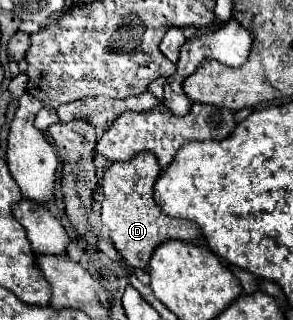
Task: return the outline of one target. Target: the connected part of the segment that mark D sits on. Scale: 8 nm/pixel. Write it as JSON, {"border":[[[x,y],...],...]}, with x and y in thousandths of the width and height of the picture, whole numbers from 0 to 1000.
{"border":[[[478,478],[430,509],[382,509],[355,541],[355,616],[348,616],[348,697],[375,716],[375,747],[389,753],[396,784],[451,841],[505,847],[512,803],[532,766],[608,747],[635,759],[683,759],[689,734],[683,716],[655,691],[587,684],[546,666],[539,641],[526,634],[526,578],[546,553],[546,522],[532,516],[532,491],[519,478]]]}

